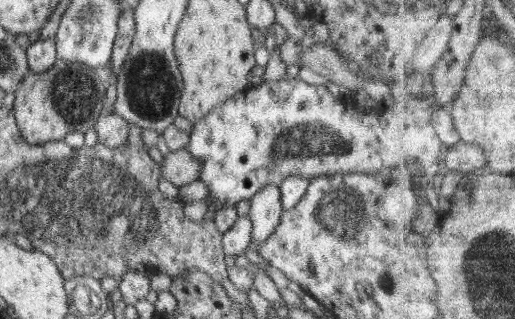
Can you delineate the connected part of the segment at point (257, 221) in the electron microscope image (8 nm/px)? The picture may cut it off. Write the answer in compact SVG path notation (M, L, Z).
M266 185L250 199L250 202L248 216L252 221L251 247L253 247L262 244L279 225L281 214L284 211L280 186Z

